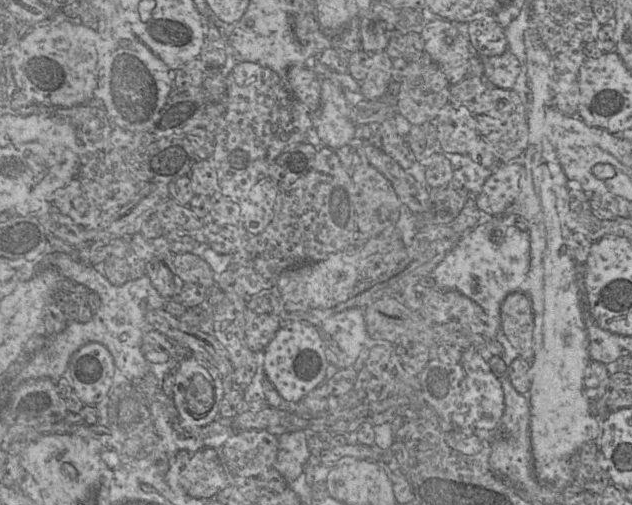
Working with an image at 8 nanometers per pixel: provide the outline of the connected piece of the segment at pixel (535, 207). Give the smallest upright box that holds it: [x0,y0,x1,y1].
[502,28,601,478]

